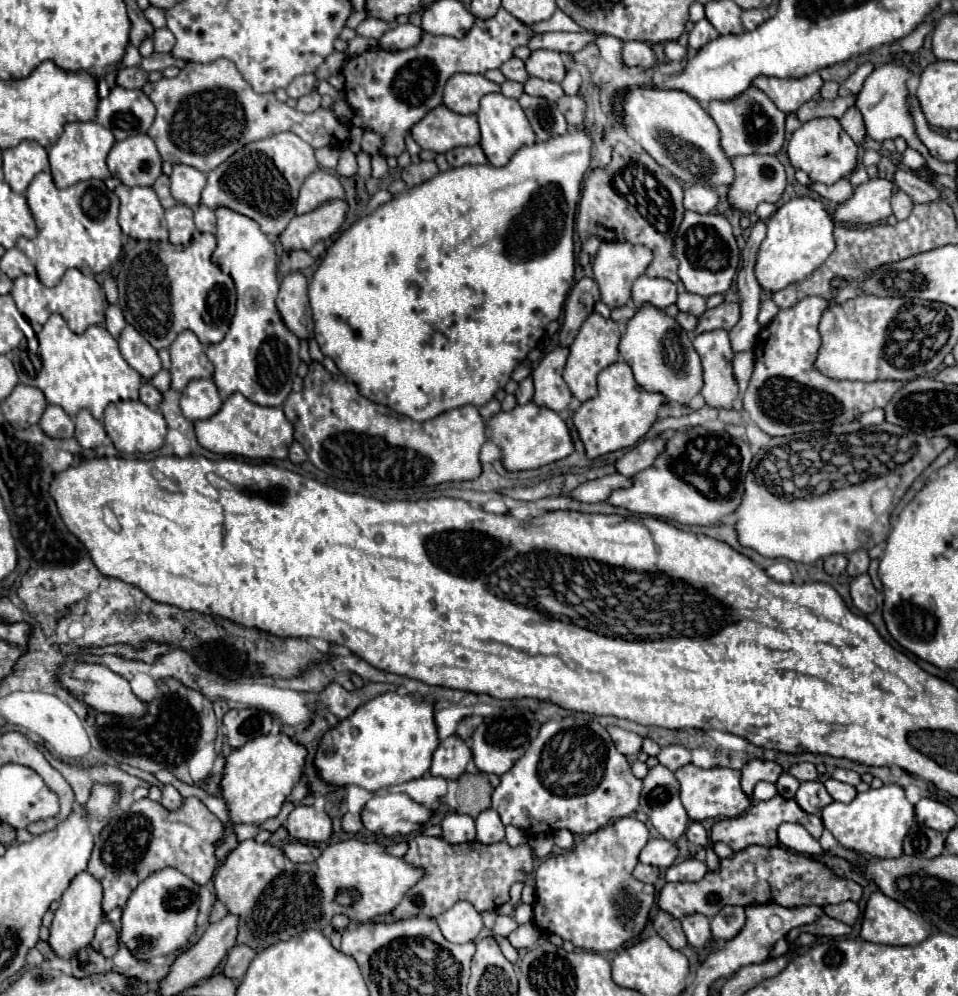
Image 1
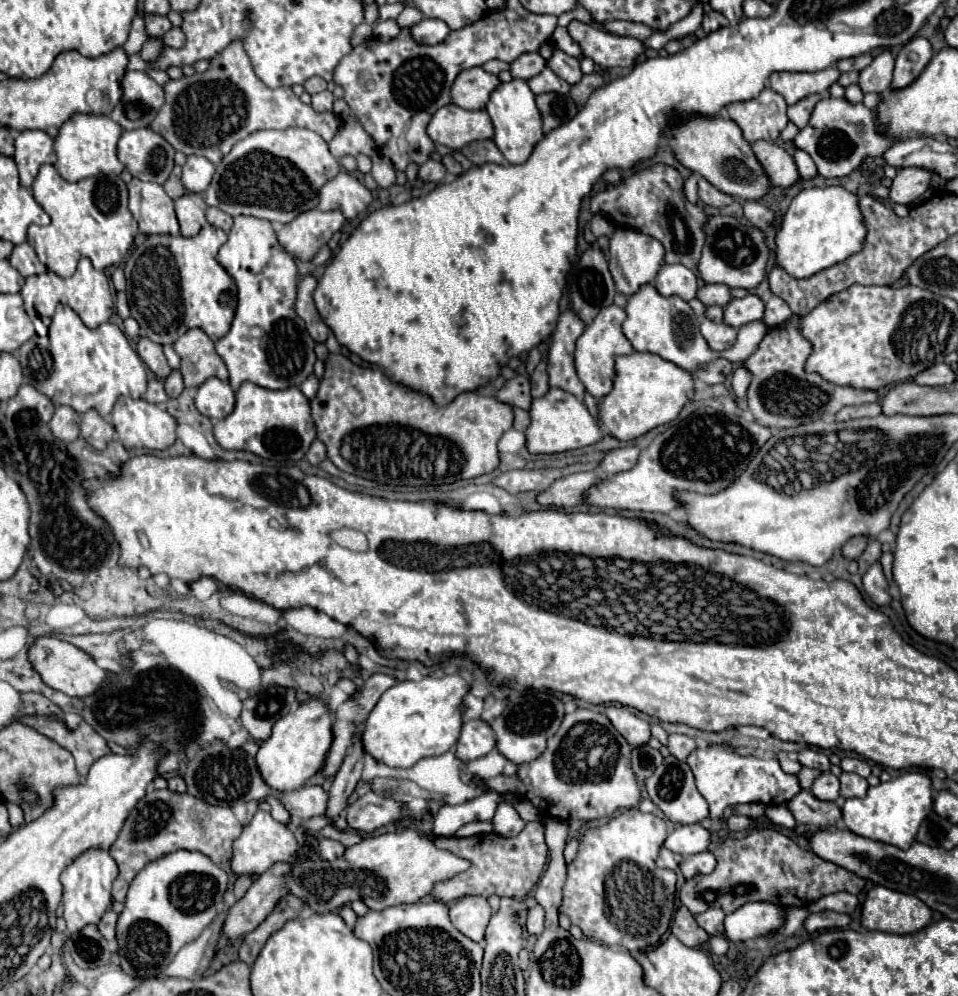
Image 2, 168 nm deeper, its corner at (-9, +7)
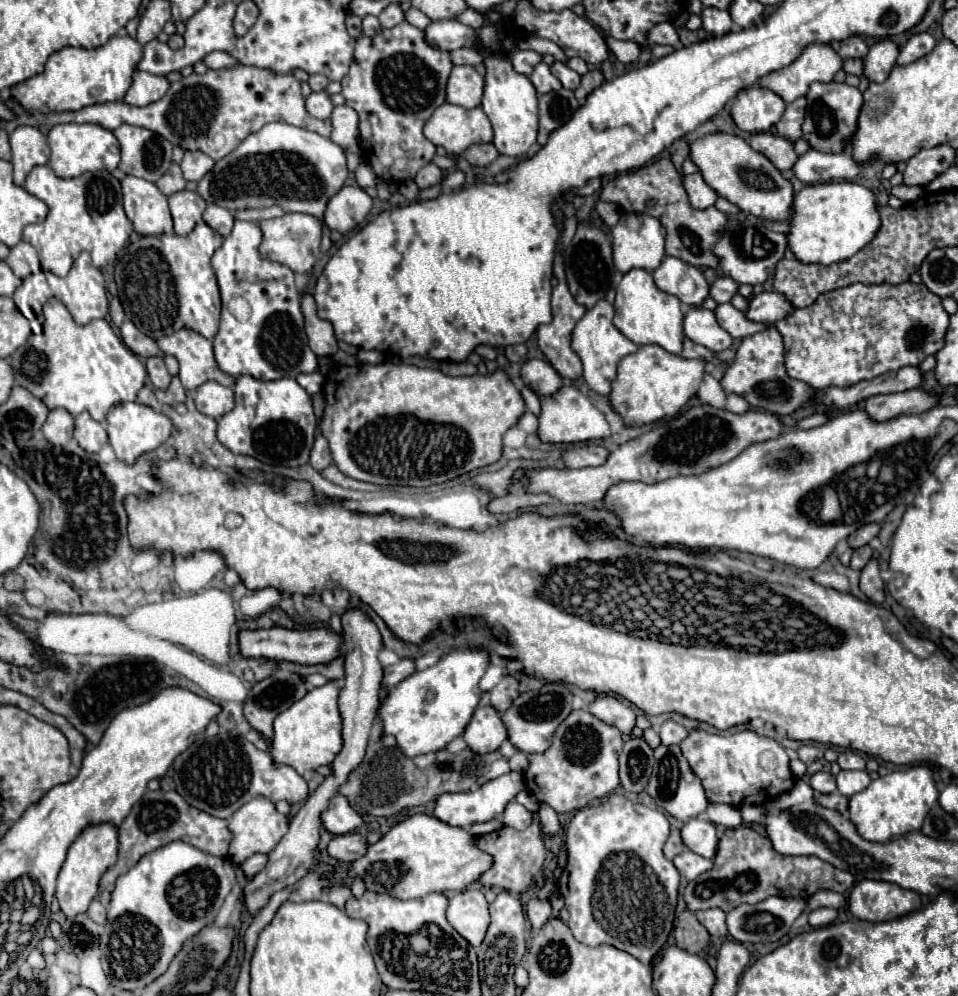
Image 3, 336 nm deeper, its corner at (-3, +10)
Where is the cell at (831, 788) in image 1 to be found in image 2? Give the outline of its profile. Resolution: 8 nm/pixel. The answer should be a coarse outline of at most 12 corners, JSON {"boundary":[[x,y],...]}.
{"boundary":[[843,772],[841,798],[863,798],[867,780],[853,772]]}

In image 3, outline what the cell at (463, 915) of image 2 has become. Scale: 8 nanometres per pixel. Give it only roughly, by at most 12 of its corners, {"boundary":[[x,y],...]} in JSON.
{"boundary":[[479,889],[451,897],[447,921],[473,947],[481,945],[489,909]]}

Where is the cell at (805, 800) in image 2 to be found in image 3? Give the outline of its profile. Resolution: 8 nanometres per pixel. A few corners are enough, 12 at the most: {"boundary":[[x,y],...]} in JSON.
{"boundary":[[839,791],[815,793],[821,807],[835,809],[847,817],[847,799]]}

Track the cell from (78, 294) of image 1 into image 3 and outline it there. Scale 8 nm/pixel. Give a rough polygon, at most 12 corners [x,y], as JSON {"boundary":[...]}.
{"boundary":[[83,251],[67,277],[29,275],[13,297],[55,297],[77,325],[109,311],[103,273]]}

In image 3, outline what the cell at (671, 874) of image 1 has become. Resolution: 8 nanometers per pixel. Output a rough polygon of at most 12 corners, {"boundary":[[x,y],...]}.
{"boundary":[[683,851],[673,865],[685,879],[695,879],[713,867],[693,851]]}

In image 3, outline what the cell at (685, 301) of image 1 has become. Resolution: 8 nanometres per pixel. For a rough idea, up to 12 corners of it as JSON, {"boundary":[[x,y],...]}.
{"boundary":[[719,277],[711,285],[711,299],[727,303],[737,293],[737,283]]}

